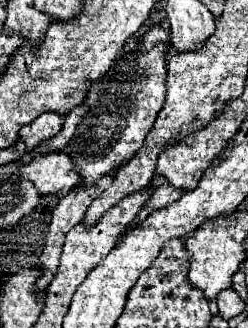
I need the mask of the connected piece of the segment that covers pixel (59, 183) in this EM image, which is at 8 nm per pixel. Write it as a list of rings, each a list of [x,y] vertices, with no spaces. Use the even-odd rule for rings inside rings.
[[[63,152],[39,154],[29,164],[19,168],[21,180],[31,180],[39,196],[59,194],[63,188],[73,188],[79,182],[79,174],[71,158]]]

